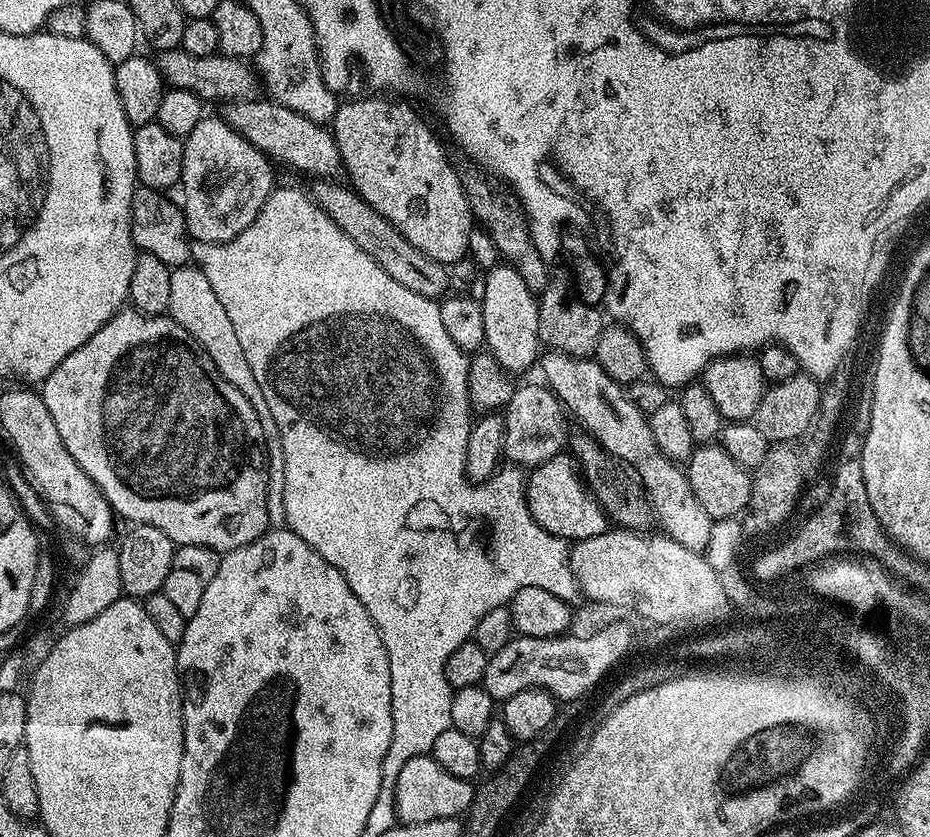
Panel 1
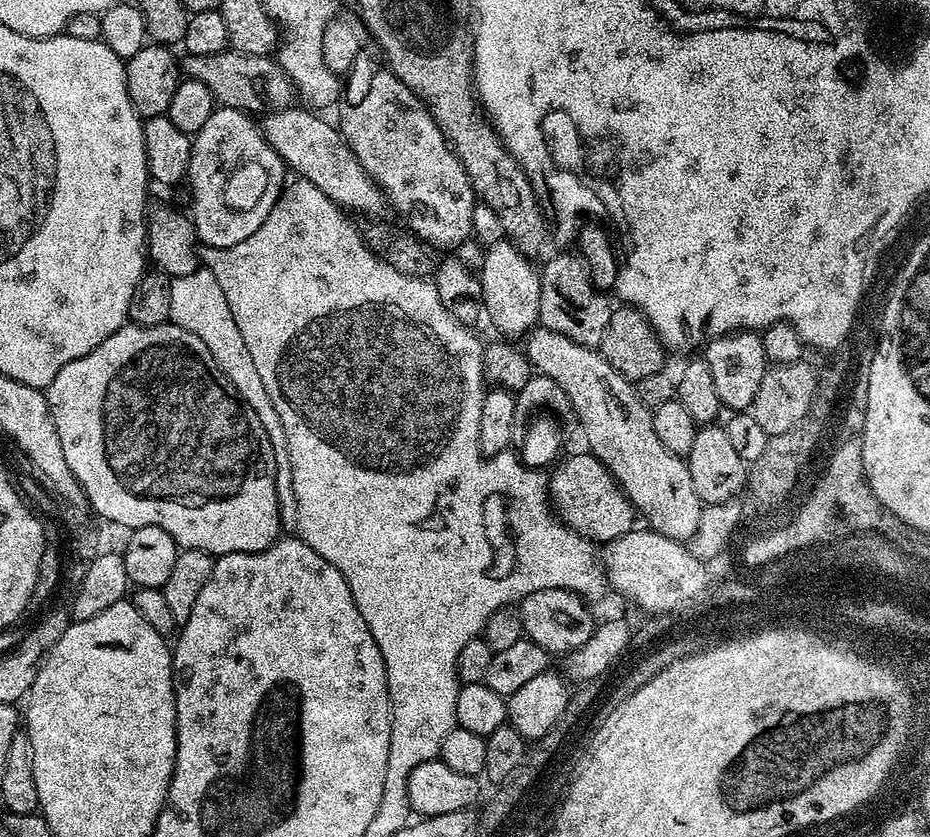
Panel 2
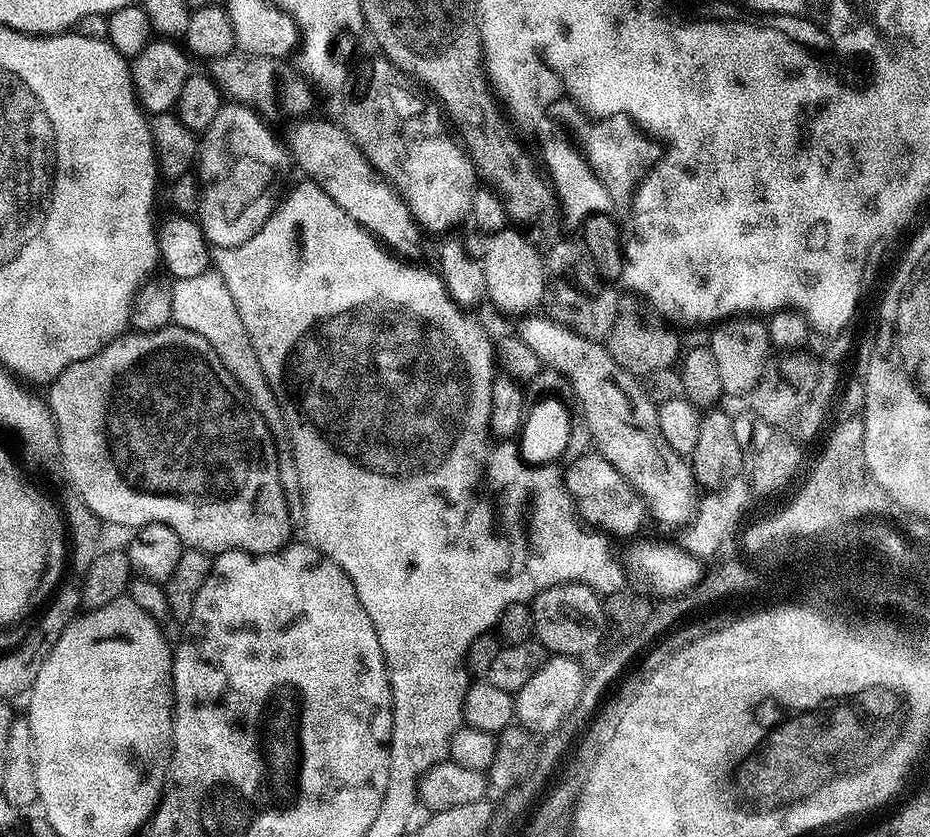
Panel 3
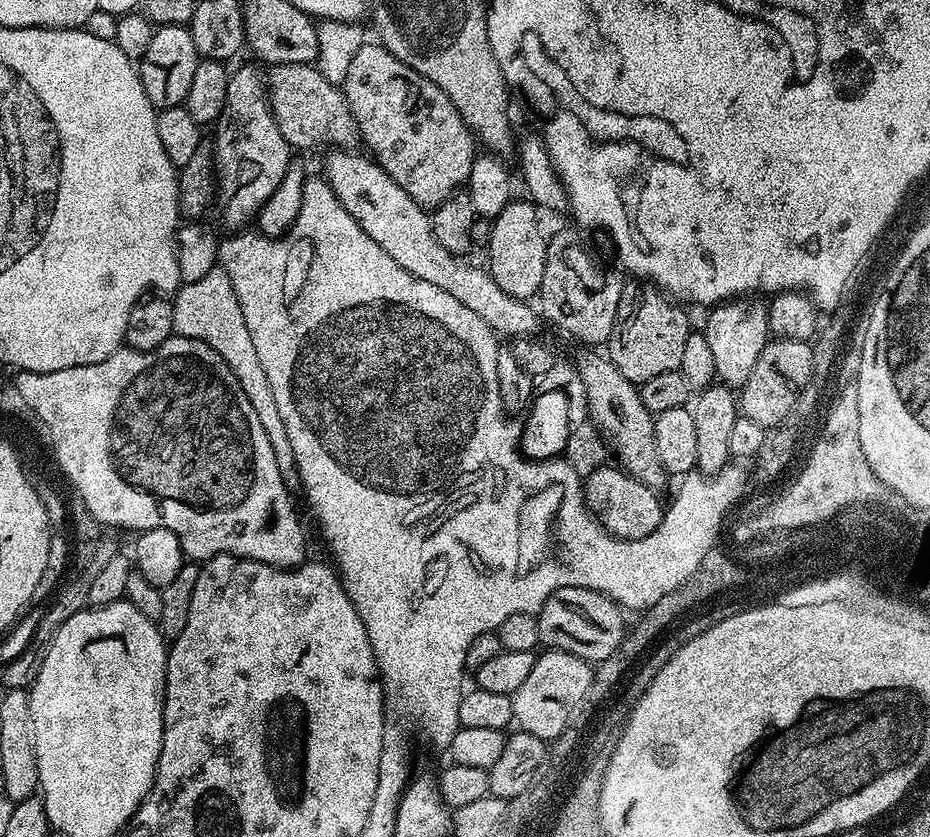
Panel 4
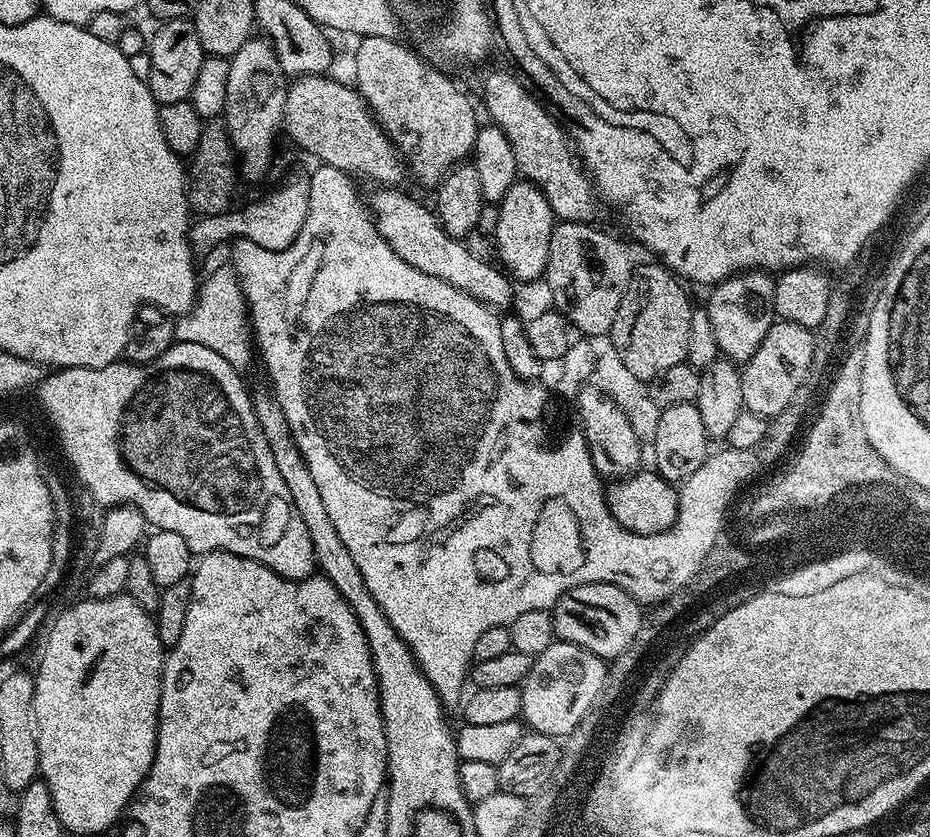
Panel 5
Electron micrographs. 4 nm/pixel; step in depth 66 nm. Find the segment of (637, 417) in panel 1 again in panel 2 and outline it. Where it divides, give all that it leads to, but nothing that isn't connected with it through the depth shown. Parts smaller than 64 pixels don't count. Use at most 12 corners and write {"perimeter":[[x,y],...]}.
{"perimeter":[[537,326],[528,363],[566,392],[587,451],[683,544],[704,503],[635,383]]}

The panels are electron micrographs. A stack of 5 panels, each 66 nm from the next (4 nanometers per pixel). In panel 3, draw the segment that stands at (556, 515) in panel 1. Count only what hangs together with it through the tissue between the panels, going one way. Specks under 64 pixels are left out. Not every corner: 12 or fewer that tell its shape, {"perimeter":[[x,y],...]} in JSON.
{"perimeter":[[598,454],[563,473],[576,515],[609,537],[650,515]]}

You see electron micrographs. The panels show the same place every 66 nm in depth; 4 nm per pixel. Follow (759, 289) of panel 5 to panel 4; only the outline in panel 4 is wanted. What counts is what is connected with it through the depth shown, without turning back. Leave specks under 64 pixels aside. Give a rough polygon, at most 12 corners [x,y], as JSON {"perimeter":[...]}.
{"perimeter":[[745,294],[702,325],[717,377],[742,386],[770,339],[768,305]]}

